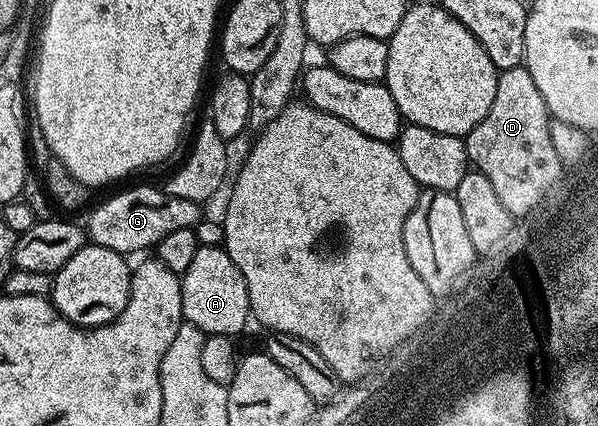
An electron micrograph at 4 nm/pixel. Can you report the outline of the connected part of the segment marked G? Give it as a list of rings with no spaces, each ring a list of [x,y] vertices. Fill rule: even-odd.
[[[131,187],[128,191],[119,191],[112,199],[107,199],[85,222],[86,230],[89,232],[89,239],[96,247],[113,249],[117,254],[124,257],[131,257],[134,251],[143,251],[146,247],[154,248],[169,233],[177,233],[177,229],[186,227],[198,228],[200,204],[184,199],[164,198],[164,203],[159,203],[159,191],[155,187]]]

